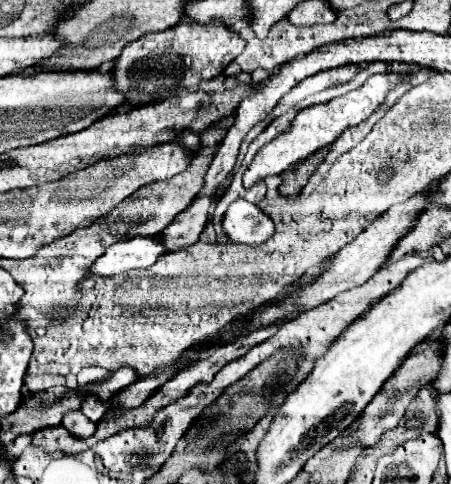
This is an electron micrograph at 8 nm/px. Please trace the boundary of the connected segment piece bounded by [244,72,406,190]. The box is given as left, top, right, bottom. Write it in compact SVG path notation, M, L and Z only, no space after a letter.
M374 74L370 76L362 88L348 92L346 96L334 98L326 104L318 104L318 106L310 106L306 110L300 110L294 120L290 122L290 128L284 130L282 134L278 134L276 140L268 142L266 146L262 146L258 150L258 154L254 156L252 164L248 166L248 170L244 172L244 188L250 190L256 182L274 176L274 174L282 174L284 170L288 170L290 166L294 166L296 162L308 158L310 154L314 154L316 150L330 146L346 128L350 126L358 126L360 122L364 122L366 118L370 118L370 114L384 102L386 94L390 90L394 90L406 76L402 74Z

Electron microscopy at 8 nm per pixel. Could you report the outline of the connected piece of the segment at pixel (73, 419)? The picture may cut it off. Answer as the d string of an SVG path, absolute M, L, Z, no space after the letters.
M68 412L62 420L62 426L76 438L88 438L96 430L96 424L92 424L92 420L88 420L82 412Z

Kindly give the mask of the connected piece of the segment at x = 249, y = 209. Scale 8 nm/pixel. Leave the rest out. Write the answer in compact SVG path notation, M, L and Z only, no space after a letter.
M236 200L222 222L230 242L258 246L274 236L274 222L254 204Z

